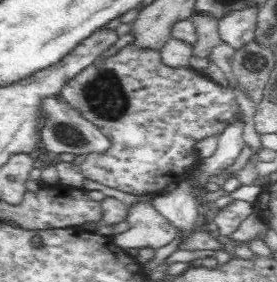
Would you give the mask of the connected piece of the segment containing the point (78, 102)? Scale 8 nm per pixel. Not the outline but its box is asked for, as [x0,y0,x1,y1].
[62,45,241,195]

